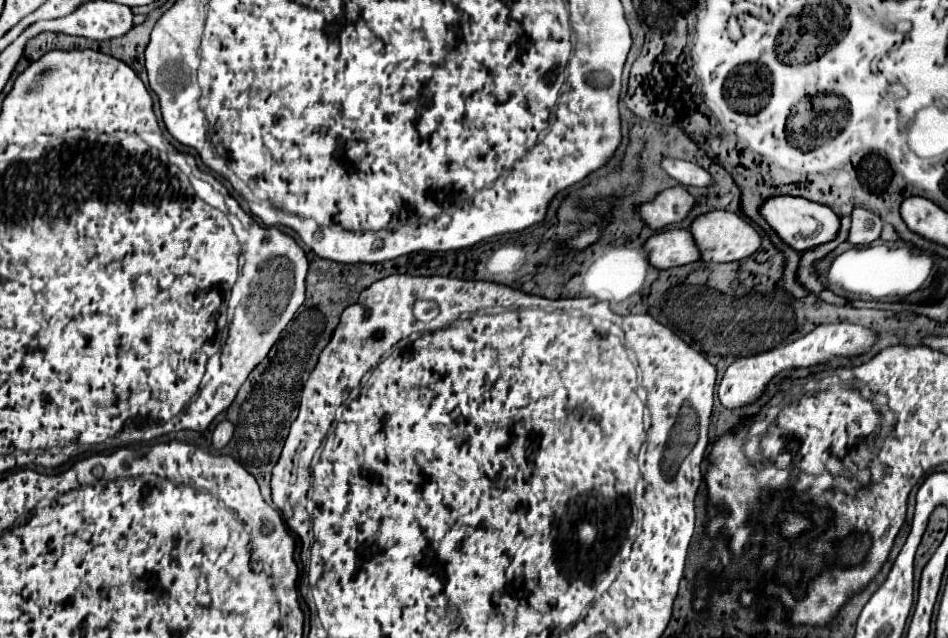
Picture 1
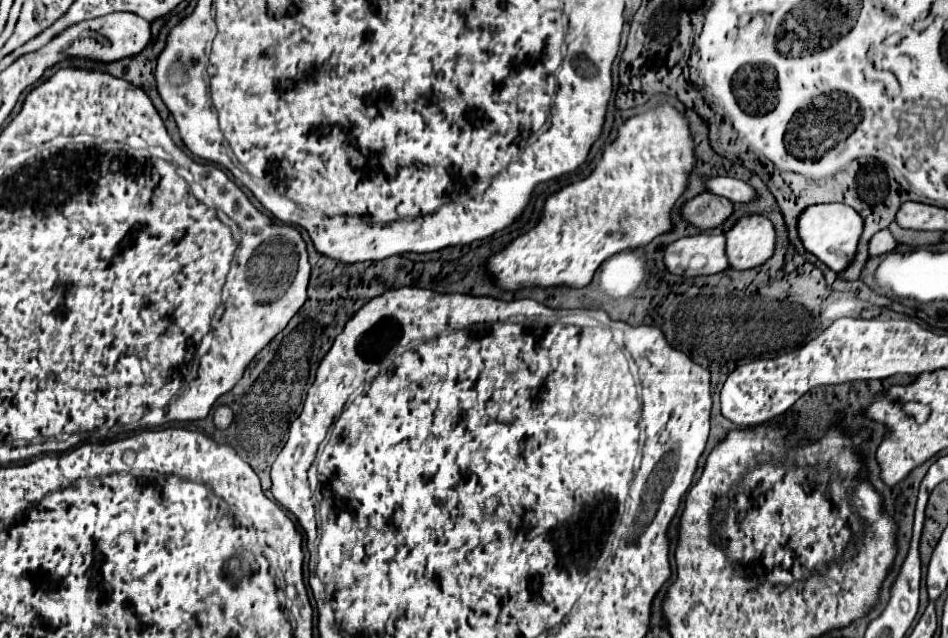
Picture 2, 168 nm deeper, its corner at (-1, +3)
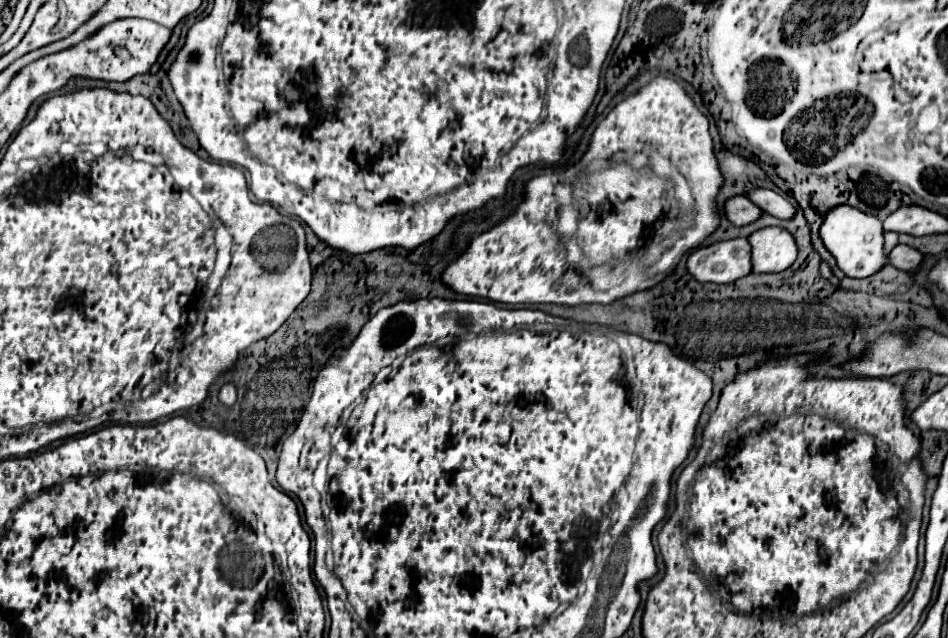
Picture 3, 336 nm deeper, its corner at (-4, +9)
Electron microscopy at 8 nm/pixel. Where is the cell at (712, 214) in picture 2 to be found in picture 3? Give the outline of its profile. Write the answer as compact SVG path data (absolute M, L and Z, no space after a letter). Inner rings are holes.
M732 196L732 198L728 198L726 204L724 204L724 212L726 212L726 218L734 226L750 224L750 222L758 220L758 216L762 214L762 210L756 208L756 204L750 202L746 196Z

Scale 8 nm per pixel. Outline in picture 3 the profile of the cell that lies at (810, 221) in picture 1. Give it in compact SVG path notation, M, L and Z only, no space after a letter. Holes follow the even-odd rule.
M840 204L826 212L824 222L820 226L820 238L826 250L836 258L838 268L850 278L866 278L878 272L888 258L884 256L884 238L882 238L882 222L876 216L870 216L854 206Z

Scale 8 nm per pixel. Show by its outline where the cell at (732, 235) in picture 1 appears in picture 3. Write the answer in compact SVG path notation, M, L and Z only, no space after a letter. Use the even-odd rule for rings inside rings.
M768 226L748 236L752 246L752 272L782 272L798 254L796 242L784 228Z

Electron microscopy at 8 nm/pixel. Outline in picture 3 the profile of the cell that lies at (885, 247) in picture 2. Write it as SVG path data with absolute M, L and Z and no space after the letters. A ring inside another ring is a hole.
M898 244L892 248L892 252L888 254L888 260L894 268L898 270L906 270L906 272L912 272L916 270L916 266L922 262L922 254L906 244Z

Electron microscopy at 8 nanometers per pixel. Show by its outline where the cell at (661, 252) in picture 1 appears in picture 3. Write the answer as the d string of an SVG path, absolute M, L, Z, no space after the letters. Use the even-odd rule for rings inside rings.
M732 238L700 246L688 254L686 268L698 282L734 282L752 272L750 244L746 238Z

